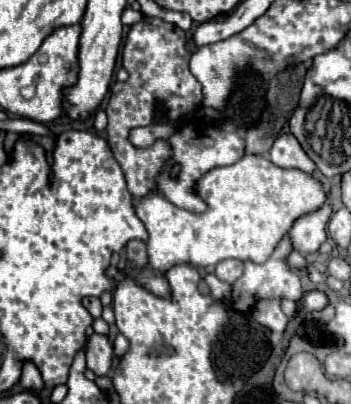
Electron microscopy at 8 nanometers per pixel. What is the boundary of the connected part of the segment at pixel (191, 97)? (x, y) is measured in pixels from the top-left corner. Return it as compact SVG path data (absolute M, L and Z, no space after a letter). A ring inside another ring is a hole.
M143 16L137 24L131 26L123 44L123 68L129 72L129 78L111 86L111 98L107 102L107 142L115 160L123 168L129 192L137 198L145 196L147 190L155 186L155 176L159 174L171 152L167 142L163 140L157 140L145 150L133 148L127 140L129 130L135 126L147 126L155 118L179 120L193 112L201 102L201 86L187 68L187 40L187 32L183 32L181 28L161 18ZM159 106L163 110L163 116L159 116L157 112Z

